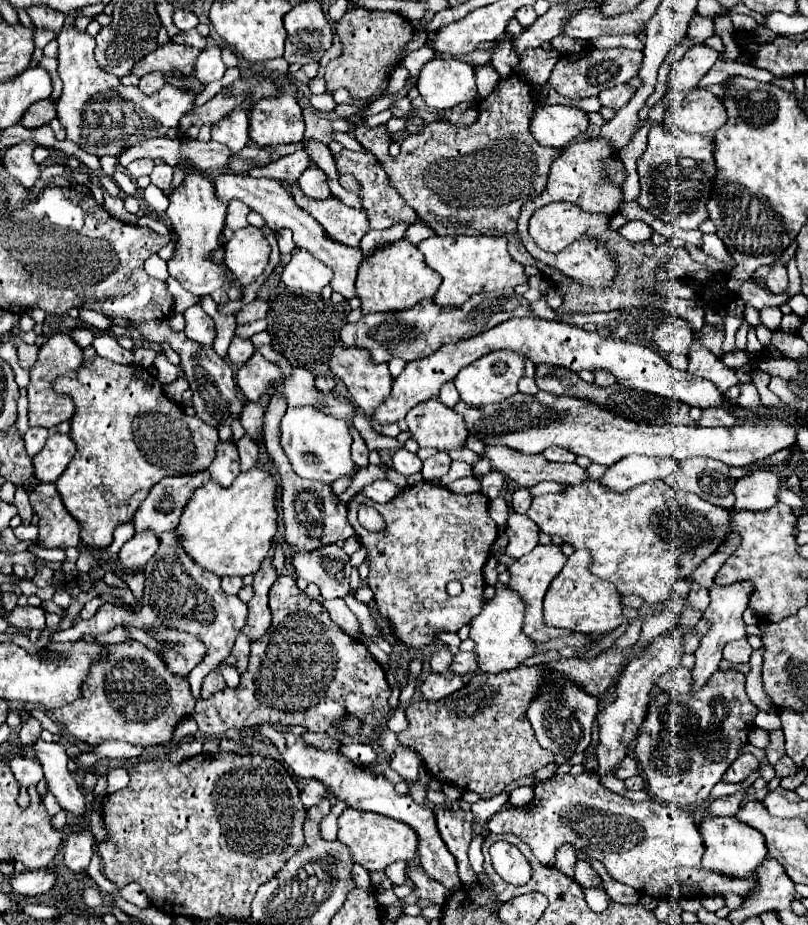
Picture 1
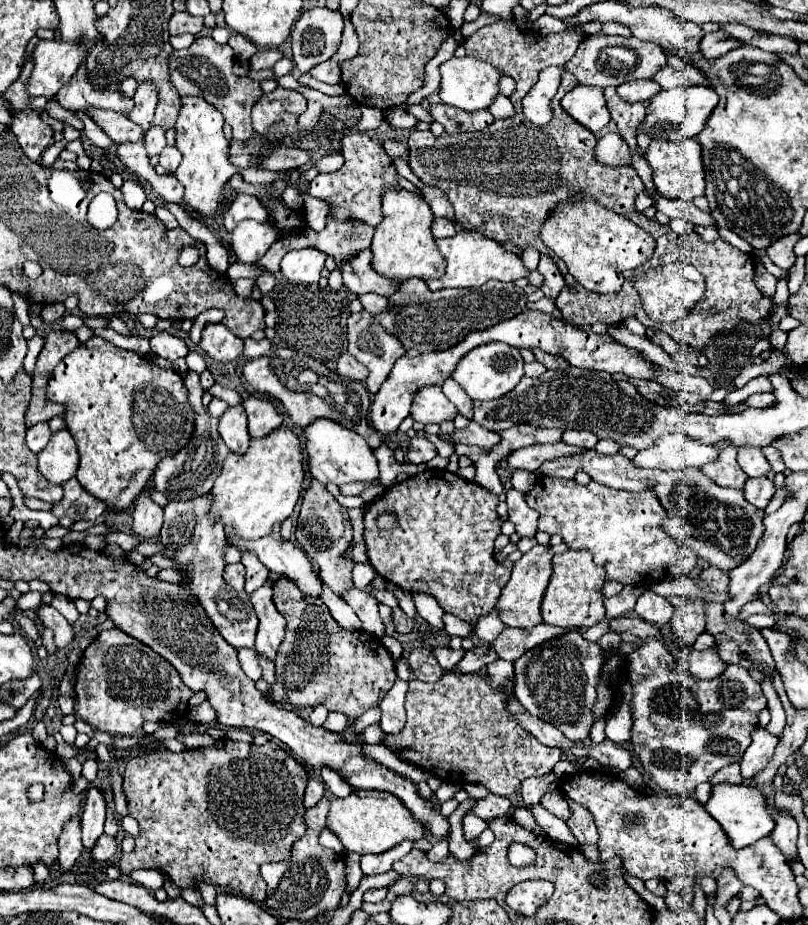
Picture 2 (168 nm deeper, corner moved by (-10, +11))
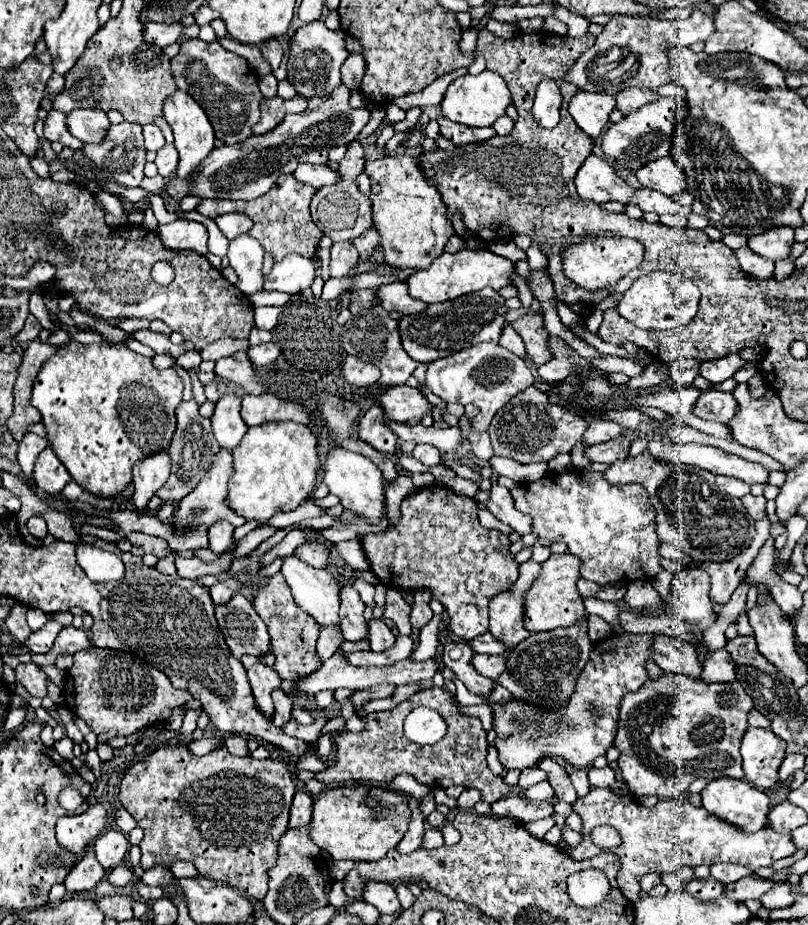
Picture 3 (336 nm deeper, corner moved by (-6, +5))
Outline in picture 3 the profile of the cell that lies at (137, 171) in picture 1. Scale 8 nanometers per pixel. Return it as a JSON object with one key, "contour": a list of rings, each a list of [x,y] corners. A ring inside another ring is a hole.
{"contour":[[[154,123],[144,125],[142,133],[144,133],[144,145],[146,145],[148,151],[158,151],[164,145],[164,135]]]}

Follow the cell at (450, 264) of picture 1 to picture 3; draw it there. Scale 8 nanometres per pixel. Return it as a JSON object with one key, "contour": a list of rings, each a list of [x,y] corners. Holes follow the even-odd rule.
{"contour":[[[464,249],[464,251],[452,253],[452,255],[442,253],[438,259],[432,261],[432,265],[428,269],[422,269],[422,271],[416,271],[414,275],[410,275],[406,283],[408,283],[410,297],[420,299],[430,305],[430,303],[452,301],[460,295],[474,293],[484,287],[492,287],[498,291],[512,283],[512,279],[510,279],[512,273],[514,273],[514,265],[508,259],[498,257],[498,255],[490,253],[488,249],[476,249],[476,251]]]}

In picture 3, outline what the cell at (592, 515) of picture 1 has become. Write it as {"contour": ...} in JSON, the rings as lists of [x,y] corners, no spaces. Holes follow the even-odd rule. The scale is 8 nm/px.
{"contour":[[[572,469],[572,471],[566,471],[566,473],[548,473],[544,475],[542,479],[534,481],[534,483],[528,483],[528,485],[516,485],[514,489],[510,489],[512,493],[512,501],[514,501],[514,507],[520,511],[520,513],[528,513],[532,517],[532,527],[534,527],[534,533],[540,537],[540,539],[550,539],[550,541],[560,541],[560,543],[566,543],[568,545],[568,551],[572,555],[576,555],[582,565],[580,565],[580,575],[588,581],[594,581],[598,585],[608,585],[608,583],[632,583],[632,581],[638,581],[638,579],[652,579],[654,575],[658,575],[662,571],[660,567],[660,555],[658,555],[658,535],[656,535],[656,515],[654,515],[654,507],[650,505],[650,499],[648,499],[648,493],[646,489],[640,485],[640,483],[628,483],[628,485],[610,485],[602,473],[596,473],[596,471],[580,471],[580,469]]]}

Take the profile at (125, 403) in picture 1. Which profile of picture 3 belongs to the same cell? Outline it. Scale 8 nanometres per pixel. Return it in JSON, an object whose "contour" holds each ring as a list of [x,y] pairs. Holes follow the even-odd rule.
{"contour":[[[62,345],[38,371],[30,403],[40,411],[46,439],[72,479],[86,491],[100,497],[114,497],[132,483],[132,467],[140,457],[158,453],[170,445],[176,429],[174,409],[182,401],[182,379],[176,369],[158,371],[152,359],[130,351],[124,345]]]}

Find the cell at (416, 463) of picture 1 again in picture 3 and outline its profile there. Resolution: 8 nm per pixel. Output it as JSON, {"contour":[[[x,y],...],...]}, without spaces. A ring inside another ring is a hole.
{"contour":[[[416,445],[416,449],[414,449],[414,459],[418,459],[418,461],[422,461],[424,465],[428,465],[428,467],[436,467],[436,465],[440,465],[440,451],[436,449],[436,447],[432,447],[432,445]]]}

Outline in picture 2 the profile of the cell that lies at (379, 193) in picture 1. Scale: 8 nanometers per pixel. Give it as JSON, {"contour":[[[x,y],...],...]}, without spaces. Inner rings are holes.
{"contour":[[[350,133],[344,135],[342,139],[342,155],[344,155],[344,165],[332,173],[332,175],[318,175],[308,191],[310,195],[330,201],[332,215],[338,221],[346,219],[358,219],[364,221],[372,227],[376,227],[382,221],[382,195],[386,189],[402,189],[398,185],[398,171],[392,163],[392,159],[386,155],[384,147],[370,139],[366,133]]]}

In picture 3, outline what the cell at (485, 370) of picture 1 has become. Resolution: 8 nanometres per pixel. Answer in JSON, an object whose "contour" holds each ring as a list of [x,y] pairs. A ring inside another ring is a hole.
{"contour":[[[476,345],[472,349],[454,353],[452,357],[430,361],[426,369],[426,385],[444,403],[460,403],[460,405],[472,403],[480,409],[480,413],[470,419],[470,425],[476,433],[484,433],[494,413],[502,405],[506,405],[516,393],[530,387],[532,381],[534,375],[532,369],[526,365],[526,361],[500,345]]]}

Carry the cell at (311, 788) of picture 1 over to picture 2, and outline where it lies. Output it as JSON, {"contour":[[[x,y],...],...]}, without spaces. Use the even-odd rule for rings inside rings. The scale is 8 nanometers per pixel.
{"contour":[[[310,779],[308,787],[306,787],[306,795],[304,795],[306,809],[314,807],[322,797],[324,797],[324,783],[320,779]]]}

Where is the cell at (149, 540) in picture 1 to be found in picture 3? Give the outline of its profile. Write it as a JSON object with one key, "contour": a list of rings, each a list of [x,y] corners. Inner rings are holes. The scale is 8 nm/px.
{"contour":[[[166,449],[158,451],[150,457],[144,457],[134,465],[132,483],[136,487],[136,493],[134,493],[132,501],[140,511],[146,511],[148,499],[166,483],[170,469],[172,469],[172,459]]]}

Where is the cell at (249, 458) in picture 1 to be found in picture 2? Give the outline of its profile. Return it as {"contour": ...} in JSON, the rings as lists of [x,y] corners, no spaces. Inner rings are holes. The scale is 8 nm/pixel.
{"contour":[[[248,397],[244,401],[244,409],[248,415],[248,431],[252,439],[264,439],[284,421],[284,415],[268,399]]]}

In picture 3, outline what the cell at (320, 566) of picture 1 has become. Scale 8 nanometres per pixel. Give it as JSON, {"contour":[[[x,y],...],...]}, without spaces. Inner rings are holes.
{"contour":[[[382,619],[370,621],[370,647],[372,651],[386,651],[394,645],[396,637],[388,629],[388,625]]]}

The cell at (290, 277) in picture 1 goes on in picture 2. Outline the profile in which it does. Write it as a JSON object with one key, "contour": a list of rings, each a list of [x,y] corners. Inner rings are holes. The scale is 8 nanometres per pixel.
{"contour":[[[300,249],[284,255],[280,271],[294,283],[318,283],[320,271],[324,269],[326,253],[320,249]]]}

